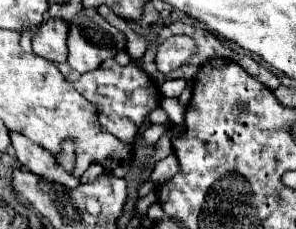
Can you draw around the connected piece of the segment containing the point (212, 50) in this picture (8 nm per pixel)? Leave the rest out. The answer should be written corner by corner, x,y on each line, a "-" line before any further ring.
184,25
184,35
192,37
196,41
196,51
194,55
186,61
184,69
178,69
174,73
170,73
170,77
184,77
186,81
192,81
194,75
198,73
198,69
210,61
210,59
228,59
232,57
232,49
222,45
216,37
212,37
210,33
206,33
202,27
196,27
196,25

